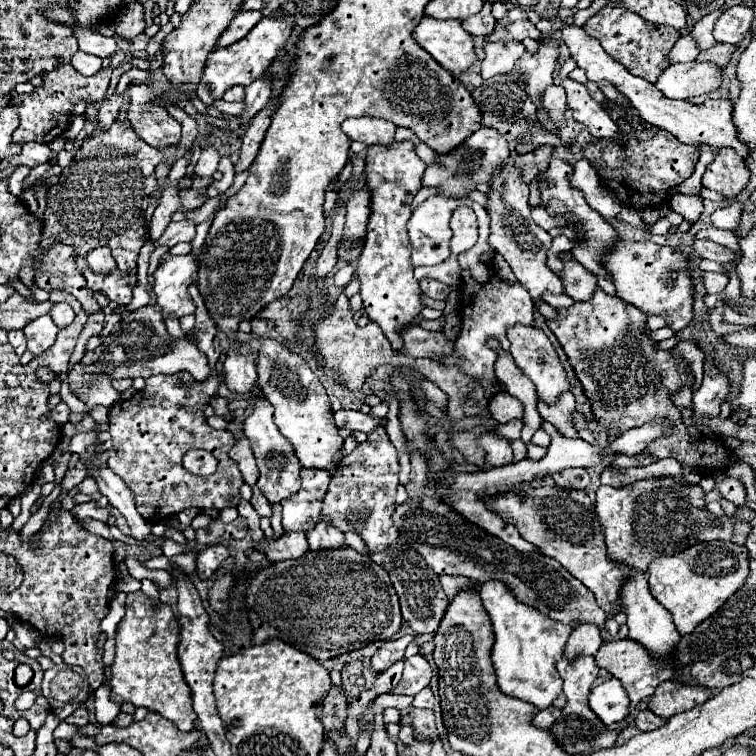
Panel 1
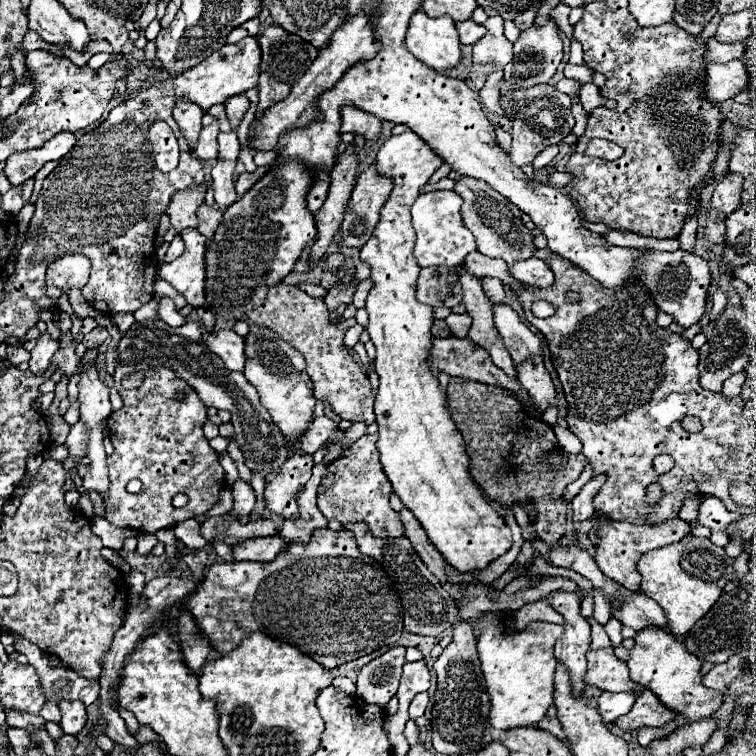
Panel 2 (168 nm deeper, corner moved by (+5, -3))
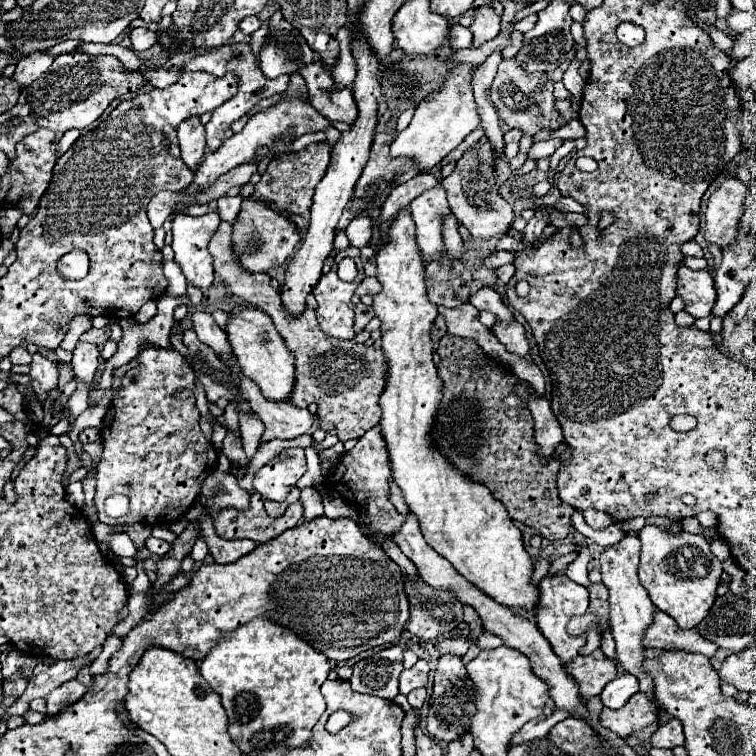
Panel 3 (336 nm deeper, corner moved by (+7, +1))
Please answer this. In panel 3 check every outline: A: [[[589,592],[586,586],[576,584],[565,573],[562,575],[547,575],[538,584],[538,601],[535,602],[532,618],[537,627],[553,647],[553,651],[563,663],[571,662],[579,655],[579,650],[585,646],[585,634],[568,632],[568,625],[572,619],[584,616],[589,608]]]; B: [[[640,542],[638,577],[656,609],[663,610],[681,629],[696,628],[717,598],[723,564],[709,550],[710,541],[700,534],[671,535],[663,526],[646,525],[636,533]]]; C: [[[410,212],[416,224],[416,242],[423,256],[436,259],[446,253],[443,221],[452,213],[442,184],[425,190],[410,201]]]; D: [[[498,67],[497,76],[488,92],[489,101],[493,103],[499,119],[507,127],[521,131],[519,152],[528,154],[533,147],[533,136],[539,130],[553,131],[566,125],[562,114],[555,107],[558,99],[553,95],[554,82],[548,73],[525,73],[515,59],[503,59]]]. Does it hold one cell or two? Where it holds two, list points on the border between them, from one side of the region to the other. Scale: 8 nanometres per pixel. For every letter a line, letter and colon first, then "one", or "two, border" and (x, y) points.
A: one
B: one
C: one
D: one

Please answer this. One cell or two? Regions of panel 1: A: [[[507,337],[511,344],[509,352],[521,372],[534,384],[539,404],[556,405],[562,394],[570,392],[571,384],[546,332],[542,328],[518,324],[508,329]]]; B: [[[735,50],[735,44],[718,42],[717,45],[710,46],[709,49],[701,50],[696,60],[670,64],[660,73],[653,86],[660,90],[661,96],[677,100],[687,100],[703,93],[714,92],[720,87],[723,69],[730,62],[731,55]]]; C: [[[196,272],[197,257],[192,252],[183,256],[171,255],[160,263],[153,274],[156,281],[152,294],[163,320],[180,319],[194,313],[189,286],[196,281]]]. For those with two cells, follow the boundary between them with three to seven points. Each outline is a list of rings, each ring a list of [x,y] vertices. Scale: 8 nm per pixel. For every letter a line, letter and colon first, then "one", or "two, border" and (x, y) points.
A: one
B: two, border (695, 60), (713, 62), (722, 70)
C: one

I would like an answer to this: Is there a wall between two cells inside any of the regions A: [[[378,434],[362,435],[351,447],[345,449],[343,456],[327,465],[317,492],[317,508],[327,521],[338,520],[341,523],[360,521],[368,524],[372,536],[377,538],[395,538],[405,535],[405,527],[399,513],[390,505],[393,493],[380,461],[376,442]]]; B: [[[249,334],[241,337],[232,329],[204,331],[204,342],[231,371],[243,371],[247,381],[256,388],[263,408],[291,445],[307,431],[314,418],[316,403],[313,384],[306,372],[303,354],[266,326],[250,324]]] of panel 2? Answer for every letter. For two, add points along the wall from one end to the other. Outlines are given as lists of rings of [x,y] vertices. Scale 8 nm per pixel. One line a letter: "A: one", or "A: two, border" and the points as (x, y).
A: one
B: two, border (245, 337), (244, 354), (243, 370)

